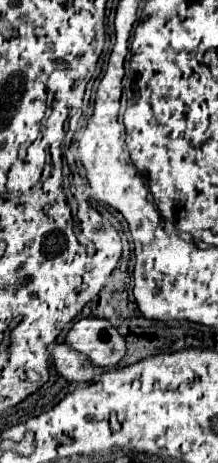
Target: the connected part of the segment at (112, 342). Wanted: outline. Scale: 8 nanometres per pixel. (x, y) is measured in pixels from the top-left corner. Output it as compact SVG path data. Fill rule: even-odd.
M104 318L76 320L66 334L66 344L100 368L118 364L126 350L124 338Z

